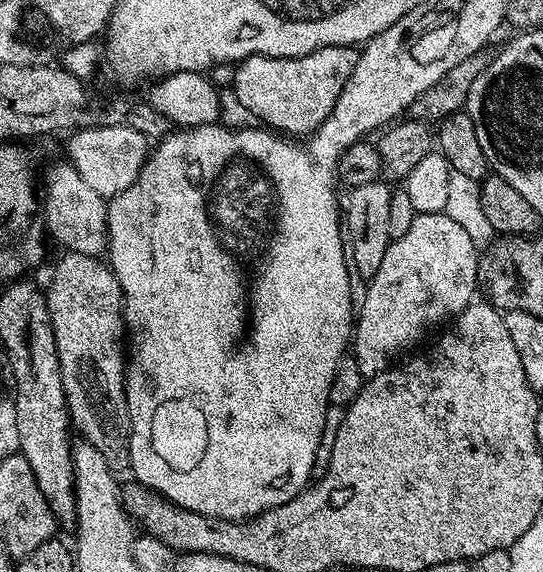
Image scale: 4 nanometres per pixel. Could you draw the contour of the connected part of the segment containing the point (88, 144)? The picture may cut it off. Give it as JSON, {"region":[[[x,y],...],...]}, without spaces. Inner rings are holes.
{"region":[[[98,126],[88,130],[76,130],[67,142],[67,154],[77,171],[97,196],[108,200],[116,198],[129,184],[137,180],[149,153],[149,140],[137,128],[124,126]]]}

